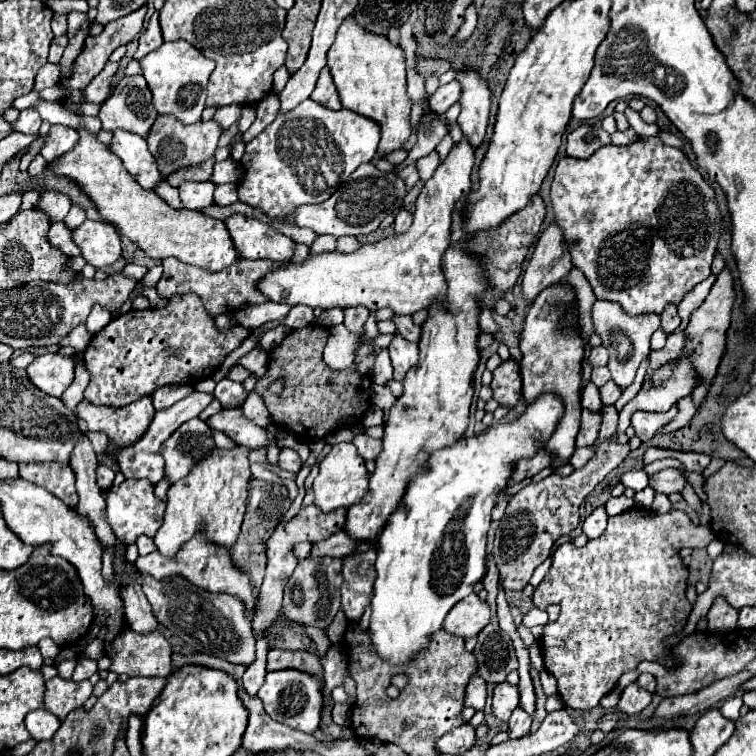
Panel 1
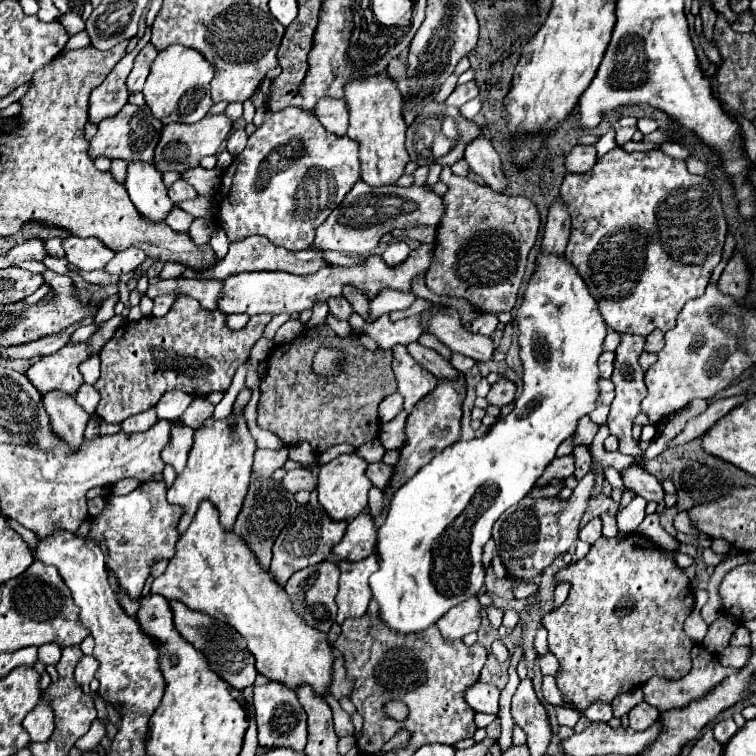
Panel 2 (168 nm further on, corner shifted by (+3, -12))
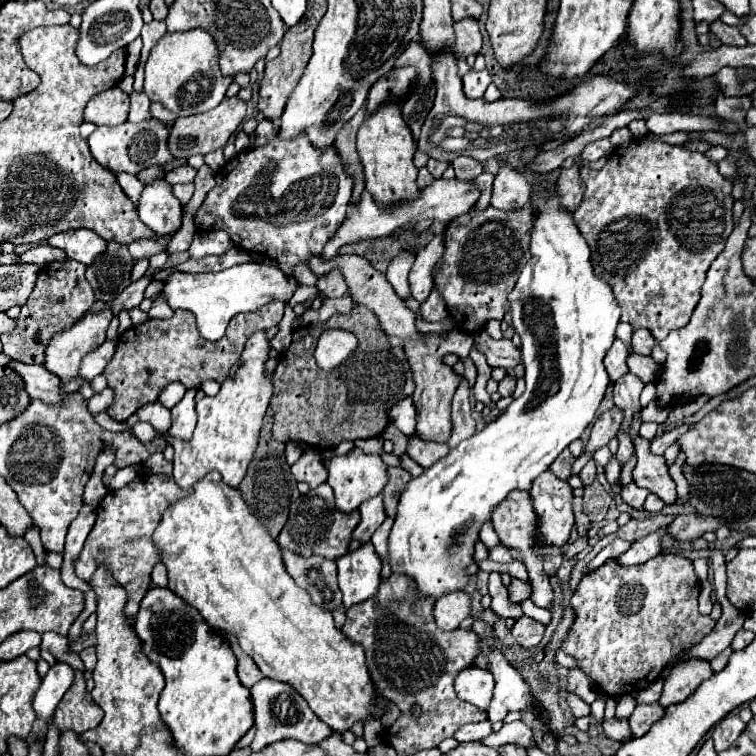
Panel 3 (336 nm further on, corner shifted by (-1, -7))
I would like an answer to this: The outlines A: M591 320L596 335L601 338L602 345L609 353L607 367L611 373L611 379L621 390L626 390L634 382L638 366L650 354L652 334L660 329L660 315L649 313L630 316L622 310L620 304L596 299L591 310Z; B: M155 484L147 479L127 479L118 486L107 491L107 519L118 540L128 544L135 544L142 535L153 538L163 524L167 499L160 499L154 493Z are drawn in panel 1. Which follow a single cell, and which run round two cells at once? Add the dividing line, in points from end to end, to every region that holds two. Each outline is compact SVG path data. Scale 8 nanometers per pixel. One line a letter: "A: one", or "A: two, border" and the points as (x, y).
A: one
B: one

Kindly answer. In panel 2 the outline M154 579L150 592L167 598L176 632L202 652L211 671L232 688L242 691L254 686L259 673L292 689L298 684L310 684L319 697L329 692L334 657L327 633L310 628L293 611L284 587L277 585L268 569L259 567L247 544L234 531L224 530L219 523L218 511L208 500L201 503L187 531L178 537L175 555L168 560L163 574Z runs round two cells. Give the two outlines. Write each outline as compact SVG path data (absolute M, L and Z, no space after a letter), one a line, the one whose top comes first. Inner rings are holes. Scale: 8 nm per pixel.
M208 500L201 503L187 531L178 537L175 555L168 560L163 574L154 579L150 591L152 594L163 596L168 601L180 600L193 610L209 613L243 635L247 640L247 648L255 658L257 673L292 689L298 684L310 684L319 697L329 692L334 657L327 633L310 628L293 611L291 599L284 587L277 585L268 569L259 567L247 544L234 531L224 530L219 523L218 511Z
M180 600L168 602L176 632L179 632L180 637L206 656L211 671L236 690L242 691L244 688L254 686L257 677L256 662L247 648L247 640L243 635L239 634L230 624L217 620L209 613L193 610Z

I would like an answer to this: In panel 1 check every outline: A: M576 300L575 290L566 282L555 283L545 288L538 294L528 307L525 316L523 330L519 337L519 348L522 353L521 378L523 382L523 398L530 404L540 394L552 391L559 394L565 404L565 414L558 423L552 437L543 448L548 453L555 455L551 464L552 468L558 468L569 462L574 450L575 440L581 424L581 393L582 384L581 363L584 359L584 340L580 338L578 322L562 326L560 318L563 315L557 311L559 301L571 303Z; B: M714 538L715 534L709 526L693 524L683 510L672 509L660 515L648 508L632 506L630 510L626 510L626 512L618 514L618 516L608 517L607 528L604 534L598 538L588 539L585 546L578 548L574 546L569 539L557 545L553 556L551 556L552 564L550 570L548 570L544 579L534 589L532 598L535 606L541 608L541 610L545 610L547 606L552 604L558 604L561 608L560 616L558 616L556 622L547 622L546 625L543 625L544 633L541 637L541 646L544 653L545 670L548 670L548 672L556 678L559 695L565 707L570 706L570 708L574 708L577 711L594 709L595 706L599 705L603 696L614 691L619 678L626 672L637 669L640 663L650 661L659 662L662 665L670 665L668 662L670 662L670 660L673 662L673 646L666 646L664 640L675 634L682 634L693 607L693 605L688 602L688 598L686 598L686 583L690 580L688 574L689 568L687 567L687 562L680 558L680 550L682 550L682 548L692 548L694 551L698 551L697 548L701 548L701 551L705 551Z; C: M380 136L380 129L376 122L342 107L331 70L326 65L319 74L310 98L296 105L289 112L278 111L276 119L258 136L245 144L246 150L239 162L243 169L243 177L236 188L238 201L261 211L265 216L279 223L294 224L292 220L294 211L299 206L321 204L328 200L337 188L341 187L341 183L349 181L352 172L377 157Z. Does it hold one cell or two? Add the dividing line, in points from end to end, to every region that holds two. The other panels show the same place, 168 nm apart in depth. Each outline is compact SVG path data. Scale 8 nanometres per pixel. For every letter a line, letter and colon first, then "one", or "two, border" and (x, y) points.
A: one
B: one
C: two, border (310, 98), (331, 109), (342, 108)

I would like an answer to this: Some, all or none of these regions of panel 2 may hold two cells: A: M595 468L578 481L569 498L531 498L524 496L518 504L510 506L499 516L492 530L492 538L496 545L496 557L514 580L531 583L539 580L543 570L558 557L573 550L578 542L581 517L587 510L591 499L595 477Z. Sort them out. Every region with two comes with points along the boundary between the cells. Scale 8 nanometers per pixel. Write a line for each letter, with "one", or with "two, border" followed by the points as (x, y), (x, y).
A: one

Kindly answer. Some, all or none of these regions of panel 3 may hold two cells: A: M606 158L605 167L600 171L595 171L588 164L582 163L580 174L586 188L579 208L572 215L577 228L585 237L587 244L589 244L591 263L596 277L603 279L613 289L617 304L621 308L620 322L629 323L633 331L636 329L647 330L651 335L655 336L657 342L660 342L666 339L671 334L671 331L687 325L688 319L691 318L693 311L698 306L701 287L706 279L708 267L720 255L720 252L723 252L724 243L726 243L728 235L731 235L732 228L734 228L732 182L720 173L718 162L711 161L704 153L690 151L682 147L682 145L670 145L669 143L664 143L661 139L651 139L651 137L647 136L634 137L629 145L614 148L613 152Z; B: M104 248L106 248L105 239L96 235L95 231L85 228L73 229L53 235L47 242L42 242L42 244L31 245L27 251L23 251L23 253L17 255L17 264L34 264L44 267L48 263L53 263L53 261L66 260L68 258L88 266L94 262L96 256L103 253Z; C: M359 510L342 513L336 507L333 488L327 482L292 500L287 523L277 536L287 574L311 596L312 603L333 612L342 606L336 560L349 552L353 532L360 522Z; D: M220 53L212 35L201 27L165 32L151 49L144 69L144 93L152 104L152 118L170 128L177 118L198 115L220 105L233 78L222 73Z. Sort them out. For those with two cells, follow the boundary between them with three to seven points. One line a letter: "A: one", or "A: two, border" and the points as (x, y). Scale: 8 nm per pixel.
A: one
B: two, border (45, 242), (61, 250), (67, 257)
C: two, border (282, 548), (286, 547), (303, 556), (319, 555), (335, 560)
D: two, border (152, 102), (160, 102), (178, 117)

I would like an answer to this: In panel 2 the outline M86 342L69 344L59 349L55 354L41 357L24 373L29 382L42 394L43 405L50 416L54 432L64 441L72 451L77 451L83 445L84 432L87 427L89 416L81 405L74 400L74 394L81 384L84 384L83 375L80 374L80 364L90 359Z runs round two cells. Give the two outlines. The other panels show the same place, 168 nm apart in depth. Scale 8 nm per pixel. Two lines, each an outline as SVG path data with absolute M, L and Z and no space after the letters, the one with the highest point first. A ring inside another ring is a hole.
M86 342L67 343L55 354L41 357L24 374L42 395L53 391L74 395L84 384L80 364L91 358L88 353Z
M53 391L42 395L42 399L54 432L72 451L77 451L83 445L90 414L81 408L71 394Z

